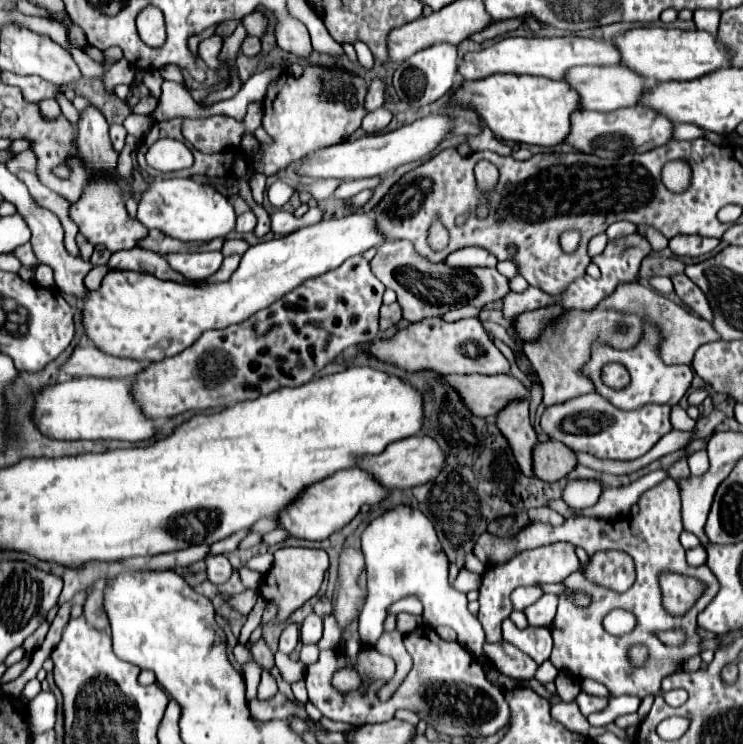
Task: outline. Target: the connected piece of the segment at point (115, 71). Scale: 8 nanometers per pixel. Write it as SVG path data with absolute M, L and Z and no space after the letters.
M122 58L107 68L107 72L103 74L103 84L105 84L105 92L107 94L113 94L115 86L119 84L128 83L128 81L133 81L135 77L135 68L129 64L129 62Z

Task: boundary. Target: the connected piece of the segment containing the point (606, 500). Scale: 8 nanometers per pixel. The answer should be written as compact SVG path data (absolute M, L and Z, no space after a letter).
M653 470L645 476L641 476L639 480L635 480L629 486L623 488L607 488L601 494L599 504L595 504L595 508L587 508L581 510L581 516L603 516L609 520L615 518L627 518L631 514L631 506L639 502L639 496L649 490L651 486L663 482L669 476L667 470Z

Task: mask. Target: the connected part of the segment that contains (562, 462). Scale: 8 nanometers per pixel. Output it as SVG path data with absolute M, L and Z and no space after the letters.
M539 442L533 456L535 476L543 482L557 482L567 478L577 468L575 452L563 442Z

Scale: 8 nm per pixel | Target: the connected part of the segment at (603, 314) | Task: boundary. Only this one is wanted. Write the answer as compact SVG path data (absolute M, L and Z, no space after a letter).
M639 282L633 284L619 284L617 290L603 298L595 308L591 310L567 310L559 316L559 320L553 320L553 324L543 328L543 334L539 334L535 340L529 340L523 344L523 352L533 364L533 368L539 374L541 386L543 386L543 404L563 404L567 400L573 400L577 396L589 394L591 382L583 380L579 376L579 364L587 360L587 352L591 352L591 346L595 340L603 340L618 349L629 349L641 340L642 326L645 320L655 322L661 330L661 356L663 362L671 364L689 364L691 358L681 356L685 348L679 344L695 344L695 350L701 344L719 340L719 332L707 324L707 320L689 314L685 308L677 306L675 302L659 296L657 292L641 286Z

